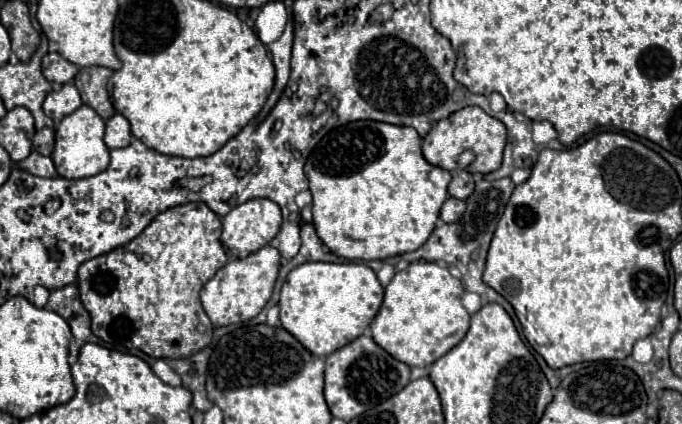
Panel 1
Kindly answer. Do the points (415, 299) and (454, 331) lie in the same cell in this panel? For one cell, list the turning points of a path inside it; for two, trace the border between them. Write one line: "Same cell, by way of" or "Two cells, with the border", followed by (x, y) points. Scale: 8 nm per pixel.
Same cell, by way of (433, 317), (442, 323)

